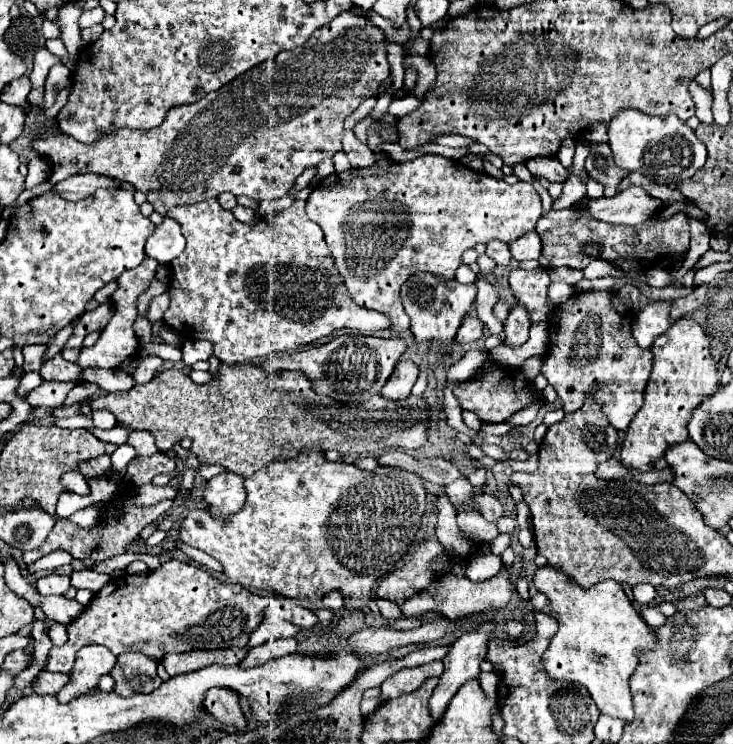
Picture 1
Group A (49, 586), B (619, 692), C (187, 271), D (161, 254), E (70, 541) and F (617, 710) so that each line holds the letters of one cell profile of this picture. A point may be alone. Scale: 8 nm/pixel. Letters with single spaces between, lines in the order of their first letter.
A
B F
C
D
E

